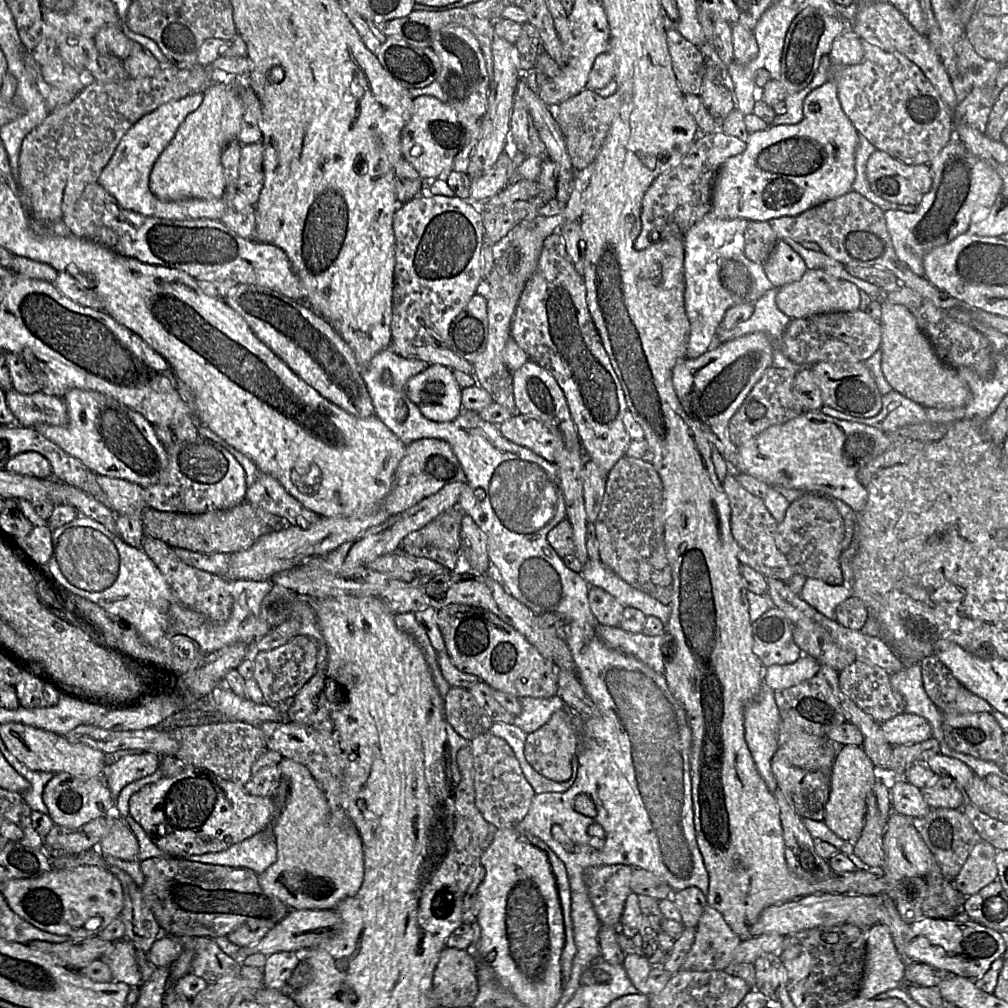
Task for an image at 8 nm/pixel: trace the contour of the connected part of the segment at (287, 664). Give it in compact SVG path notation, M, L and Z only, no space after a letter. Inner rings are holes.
M303 634L296 635L275 649L255 652L253 654L254 679L264 695L265 702L274 705L286 699L293 699L314 675L317 654L317 643Z

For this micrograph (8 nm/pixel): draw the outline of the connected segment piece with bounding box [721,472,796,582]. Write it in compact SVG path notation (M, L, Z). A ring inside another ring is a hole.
M730 472L722 481L722 487L730 505L731 532L738 544L738 559L749 565L766 578L788 581L796 571L775 542L778 523L764 505L762 499L749 493L736 479L736 473Z

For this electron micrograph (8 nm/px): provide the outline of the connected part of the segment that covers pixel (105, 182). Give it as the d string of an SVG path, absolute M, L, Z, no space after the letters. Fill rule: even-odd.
M205 91L189 95L183 99L165 103L143 116L121 138L113 156L102 169L97 180L120 205L144 216L169 219L211 219L220 220L225 203L222 199L187 198L175 201L163 201L157 198L149 188L152 168L160 154L168 146L185 118L202 103Z

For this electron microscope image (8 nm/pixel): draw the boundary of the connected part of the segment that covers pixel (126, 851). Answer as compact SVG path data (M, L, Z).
M113 817L113 823L98 844L99 851L105 856L121 860L138 860L139 843L137 838L120 818Z

